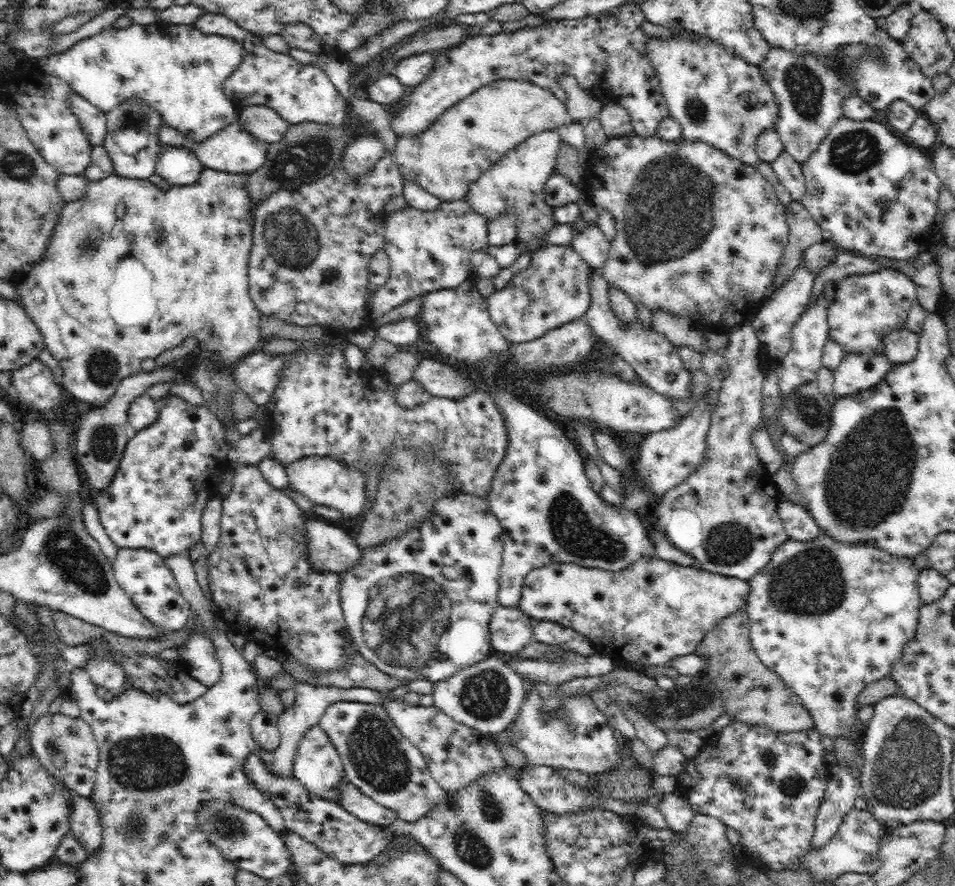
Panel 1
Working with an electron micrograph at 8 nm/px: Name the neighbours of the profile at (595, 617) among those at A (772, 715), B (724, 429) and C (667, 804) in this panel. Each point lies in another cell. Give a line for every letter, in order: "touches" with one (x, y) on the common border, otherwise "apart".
A: touches (715, 627)
B: touches (720, 573)
C: apart

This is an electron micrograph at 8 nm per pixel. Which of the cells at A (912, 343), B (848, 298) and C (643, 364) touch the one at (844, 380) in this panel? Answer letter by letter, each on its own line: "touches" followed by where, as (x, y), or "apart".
A: touches (888, 358)
B: touches (865, 353)
C: apart

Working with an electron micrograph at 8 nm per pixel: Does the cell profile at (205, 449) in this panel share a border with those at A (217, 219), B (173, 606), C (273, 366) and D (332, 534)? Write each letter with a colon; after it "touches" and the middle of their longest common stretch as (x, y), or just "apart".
A: touches (213, 413)
B: touches (146, 548)
C: apart
D: apart

